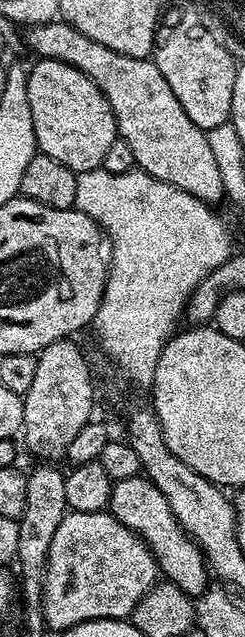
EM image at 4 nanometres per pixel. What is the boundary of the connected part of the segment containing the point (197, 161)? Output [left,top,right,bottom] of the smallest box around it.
[25,18,225,206]

